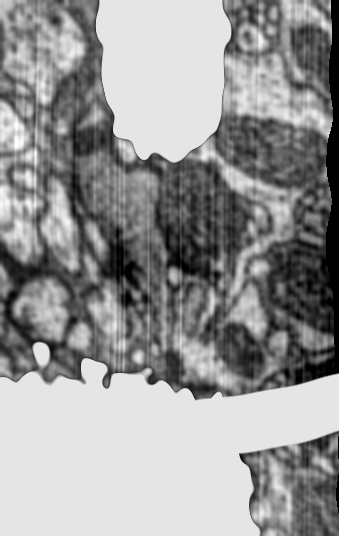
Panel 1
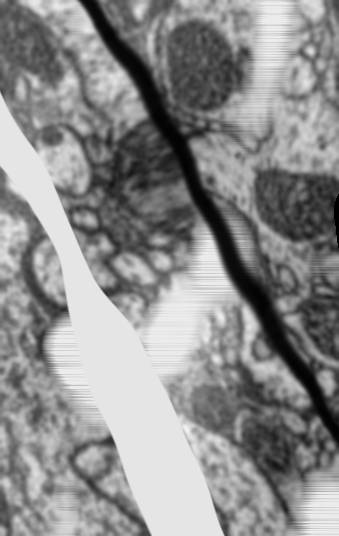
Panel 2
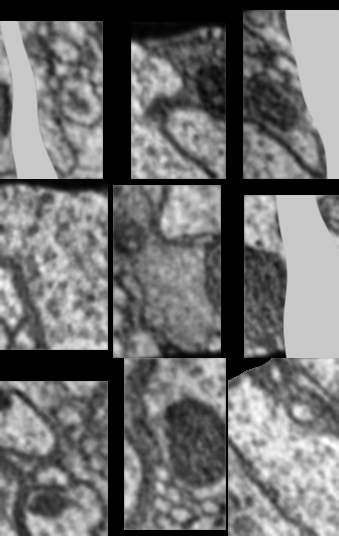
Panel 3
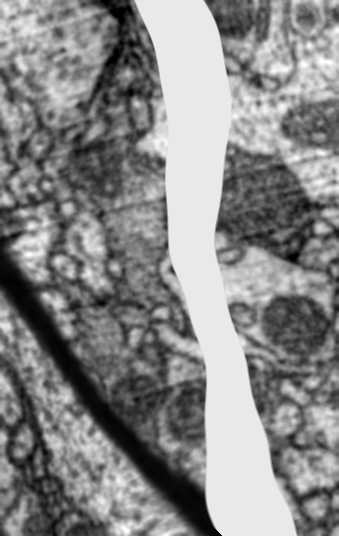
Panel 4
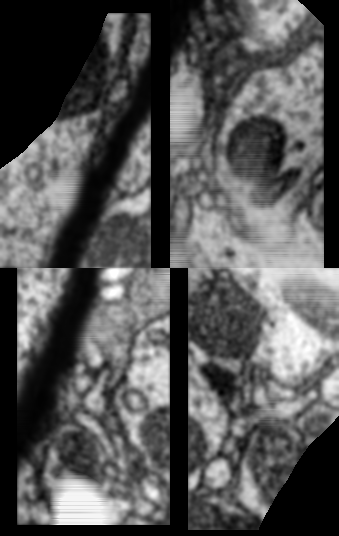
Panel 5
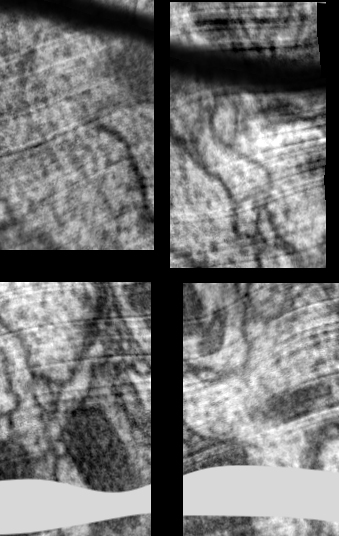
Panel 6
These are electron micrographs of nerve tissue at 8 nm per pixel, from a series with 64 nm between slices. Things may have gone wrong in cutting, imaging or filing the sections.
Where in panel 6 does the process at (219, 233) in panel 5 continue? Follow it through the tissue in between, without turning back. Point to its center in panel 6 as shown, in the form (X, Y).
(290, 383)

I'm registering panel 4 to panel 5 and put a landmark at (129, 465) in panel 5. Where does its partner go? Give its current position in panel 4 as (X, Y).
(275, 372)

